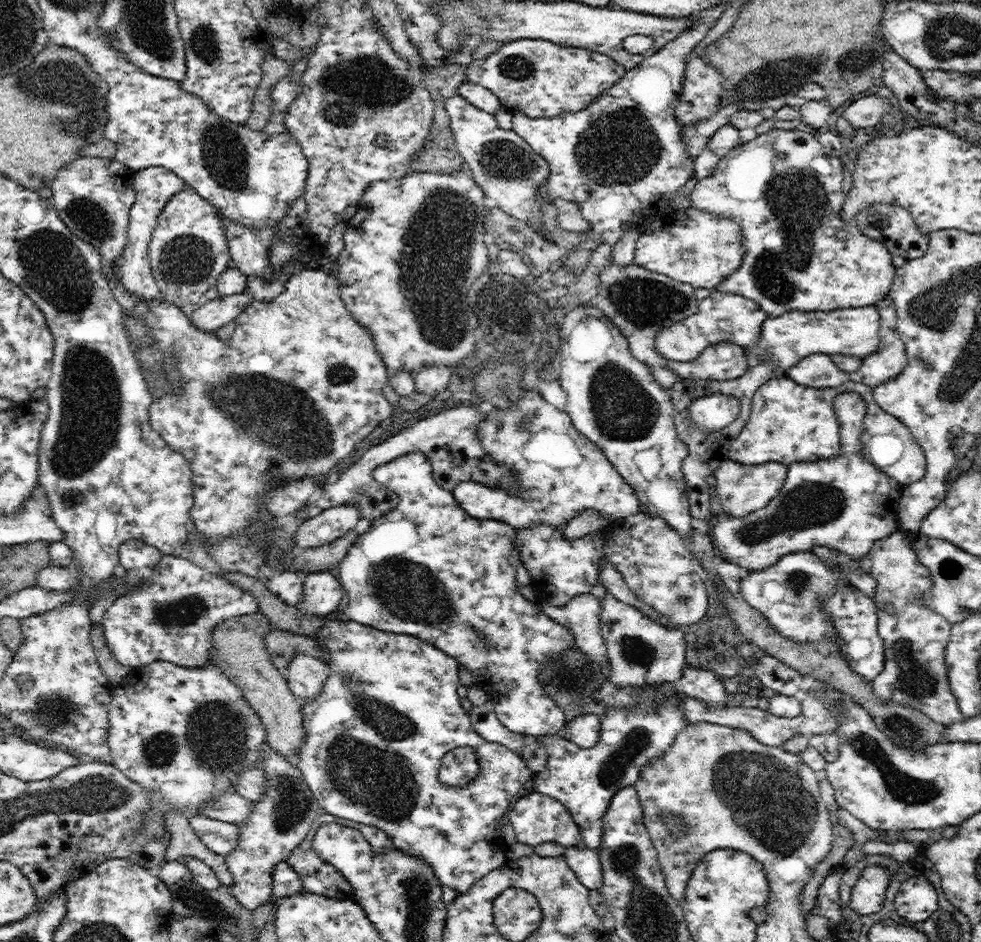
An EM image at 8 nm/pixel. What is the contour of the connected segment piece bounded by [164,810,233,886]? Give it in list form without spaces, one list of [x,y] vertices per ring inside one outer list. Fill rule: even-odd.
[[[168,810],[165,815],[165,828],[171,835],[168,849],[165,850],[165,862],[178,860],[179,857],[193,856],[205,862],[218,877],[222,885],[231,886],[232,873],[229,871],[225,856],[212,852],[190,828],[189,818],[180,810]]]

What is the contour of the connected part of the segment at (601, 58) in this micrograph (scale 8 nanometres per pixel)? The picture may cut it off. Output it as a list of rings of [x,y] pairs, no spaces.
[[[518,39],[503,44],[486,58],[472,60],[466,70],[466,79],[490,90],[500,99],[501,106],[510,112],[518,111],[530,118],[550,118],[560,113],[585,109],[604,90],[610,90],[627,70],[606,54],[574,48],[542,39]]]

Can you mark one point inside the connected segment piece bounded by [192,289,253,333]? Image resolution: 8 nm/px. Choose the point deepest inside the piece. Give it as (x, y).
(213, 314)

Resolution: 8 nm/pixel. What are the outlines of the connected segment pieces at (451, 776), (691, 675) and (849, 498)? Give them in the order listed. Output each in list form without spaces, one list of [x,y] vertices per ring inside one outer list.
[[[464,746],[445,752],[439,766],[439,778],[447,786],[468,786],[480,772],[476,751]]]
[[[686,664],[678,686],[681,692],[690,698],[699,698],[710,708],[720,708],[730,703],[725,684],[710,670],[692,668]]]
[[[857,392],[838,394],[834,400],[834,414],[840,428],[839,453],[829,459],[790,463],[784,486],[763,509],[751,512],[744,518],[730,518],[724,513],[718,514],[717,524],[709,530],[709,536],[722,558],[750,572],[760,572],[767,566],[774,565],[785,554],[800,553],[818,545],[839,550],[854,560],[862,560],[869,554],[874,542],[901,530],[899,500],[903,485],[870,463],[862,452],[865,406],[864,399]]]

